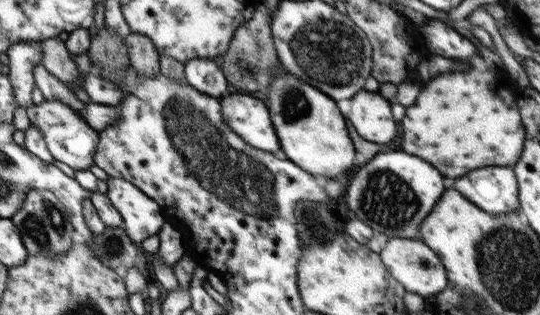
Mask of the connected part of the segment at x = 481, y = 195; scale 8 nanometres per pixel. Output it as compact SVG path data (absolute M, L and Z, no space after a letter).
M488 166L454 180L454 188L490 214L506 214L518 208L518 182L512 168Z

